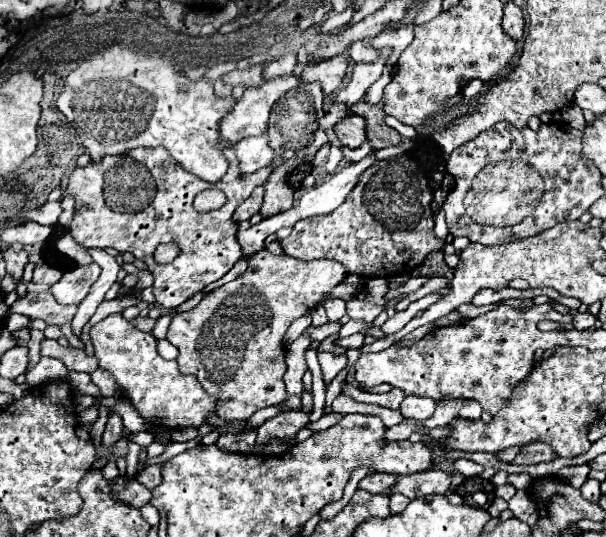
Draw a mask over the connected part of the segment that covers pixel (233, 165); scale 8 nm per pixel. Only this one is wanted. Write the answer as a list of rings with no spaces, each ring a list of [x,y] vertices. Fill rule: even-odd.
[[[162,146],[136,148],[136,150],[124,152],[120,156],[104,156],[104,160],[90,162],[88,166],[76,166],[70,174],[68,188],[66,188],[66,192],[74,198],[74,218],[68,224],[70,234],[84,248],[108,248],[110,246],[110,248],[116,248],[120,254],[132,252],[134,258],[144,260],[148,264],[148,272],[154,276],[154,296],[156,296],[158,306],[162,306],[166,310],[174,310],[176,306],[186,302],[190,296],[200,292],[206,284],[222,278],[242,258],[242,248],[236,240],[238,224],[232,222],[232,214],[234,214],[236,206],[244,198],[248,198],[254,188],[262,186],[274,170],[272,166],[264,166],[264,168],[244,176],[238,168],[234,148],[226,148],[224,154],[226,154],[230,166],[228,166],[228,172],[224,174],[224,178],[220,178],[216,184],[208,184],[208,182],[200,180],[198,176],[186,172],[176,160],[172,160],[168,150]],[[204,188],[220,188],[222,192],[226,192],[228,202],[218,210],[198,212],[192,206],[192,200]],[[166,242],[178,244],[180,256],[170,264],[156,264],[154,250],[158,244],[166,244]]]

